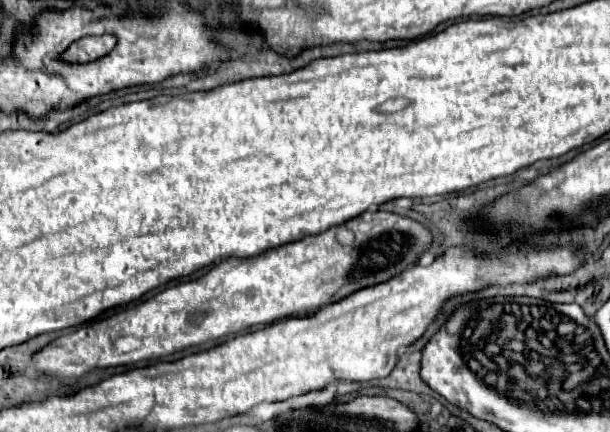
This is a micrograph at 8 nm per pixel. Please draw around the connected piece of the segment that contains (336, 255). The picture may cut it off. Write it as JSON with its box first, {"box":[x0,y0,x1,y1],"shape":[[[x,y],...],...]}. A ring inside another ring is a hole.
{"box":[31,211,431,379],"shape":[[[365,211],[345,221],[343,225],[355,233],[355,241],[351,245],[341,245],[335,235],[337,227],[331,227],[319,235],[309,235],[299,241],[273,247],[265,251],[265,255],[247,257],[247,259],[237,259],[237,257],[223,259],[221,263],[213,265],[211,271],[207,271],[207,275],[199,279],[163,289],[155,297],[139,303],[137,307],[125,307],[111,317],[95,319],[91,323],[85,323],[77,331],[57,337],[53,343],[37,351],[31,357],[31,363],[35,365],[37,371],[53,375],[57,379],[79,379],[81,375],[93,369],[133,365],[137,361],[165,357],[185,347],[195,347],[207,341],[215,341],[231,333],[233,335],[243,333],[253,325],[269,325],[273,321],[285,319],[291,315],[313,315],[321,307],[329,303],[337,303],[339,299],[345,299],[345,295],[351,295],[353,291],[373,287],[381,281],[395,277],[397,273],[405,271],[431,245],[431,233],[425,225],[387,211]]]}

